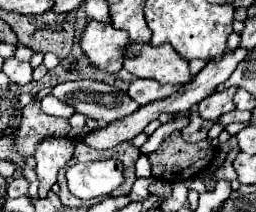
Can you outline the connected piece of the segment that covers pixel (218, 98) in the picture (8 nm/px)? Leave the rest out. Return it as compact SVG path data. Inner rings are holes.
M231 86L231 88L223 90L223 92L213 92L209 98L205 98L205 100L199 104L199 108L197 108L199 114L201 114L201 118L217 122L221 114L235 110L235 102L233 102L235 92L237 92L237 88Z

